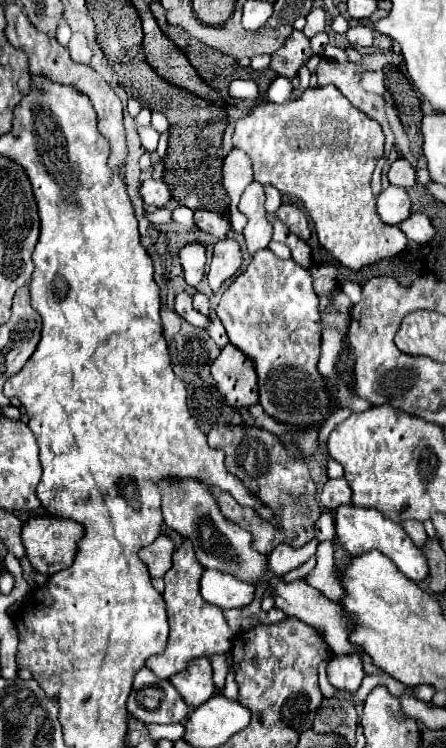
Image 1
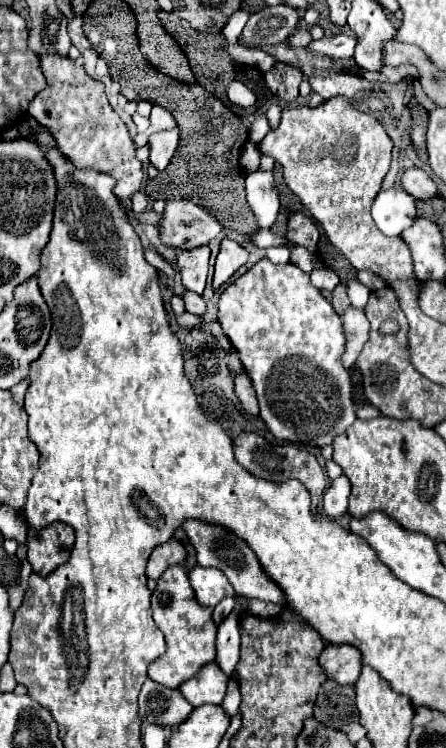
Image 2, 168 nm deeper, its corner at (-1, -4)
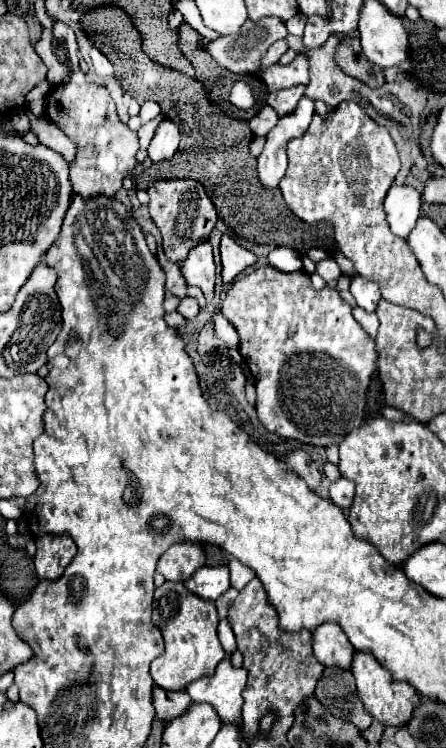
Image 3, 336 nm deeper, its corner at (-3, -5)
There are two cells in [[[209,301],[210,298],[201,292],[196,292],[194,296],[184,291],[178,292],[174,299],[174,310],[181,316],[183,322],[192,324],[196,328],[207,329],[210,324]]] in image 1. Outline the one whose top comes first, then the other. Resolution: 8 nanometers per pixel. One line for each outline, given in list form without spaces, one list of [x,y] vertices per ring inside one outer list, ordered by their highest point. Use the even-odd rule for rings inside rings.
[[[178,292],[175,296],[174,303],[174,310],[181,316],[183,322],[192,324],[196,328],[207,329],[210,324],[210,318],[194,310],[192,296],[188,292]]]
[[[196,292],[196,294],[192,296],[192,305],[194,310],[200,314],[204,314],[205,316],[208,316],[209,301],[210,298],[207,298],[207,296],[201,292]]]

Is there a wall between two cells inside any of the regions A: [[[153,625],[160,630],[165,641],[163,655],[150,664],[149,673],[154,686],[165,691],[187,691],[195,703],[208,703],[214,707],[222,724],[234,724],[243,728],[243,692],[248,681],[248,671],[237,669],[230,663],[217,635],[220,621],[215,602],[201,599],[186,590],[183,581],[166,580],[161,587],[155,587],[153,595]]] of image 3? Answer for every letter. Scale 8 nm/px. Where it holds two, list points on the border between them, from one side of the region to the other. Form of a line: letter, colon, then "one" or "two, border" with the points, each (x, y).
A: two, border (228, 655), (215, 667), (210, 675), (198, 678), (184, 689)

